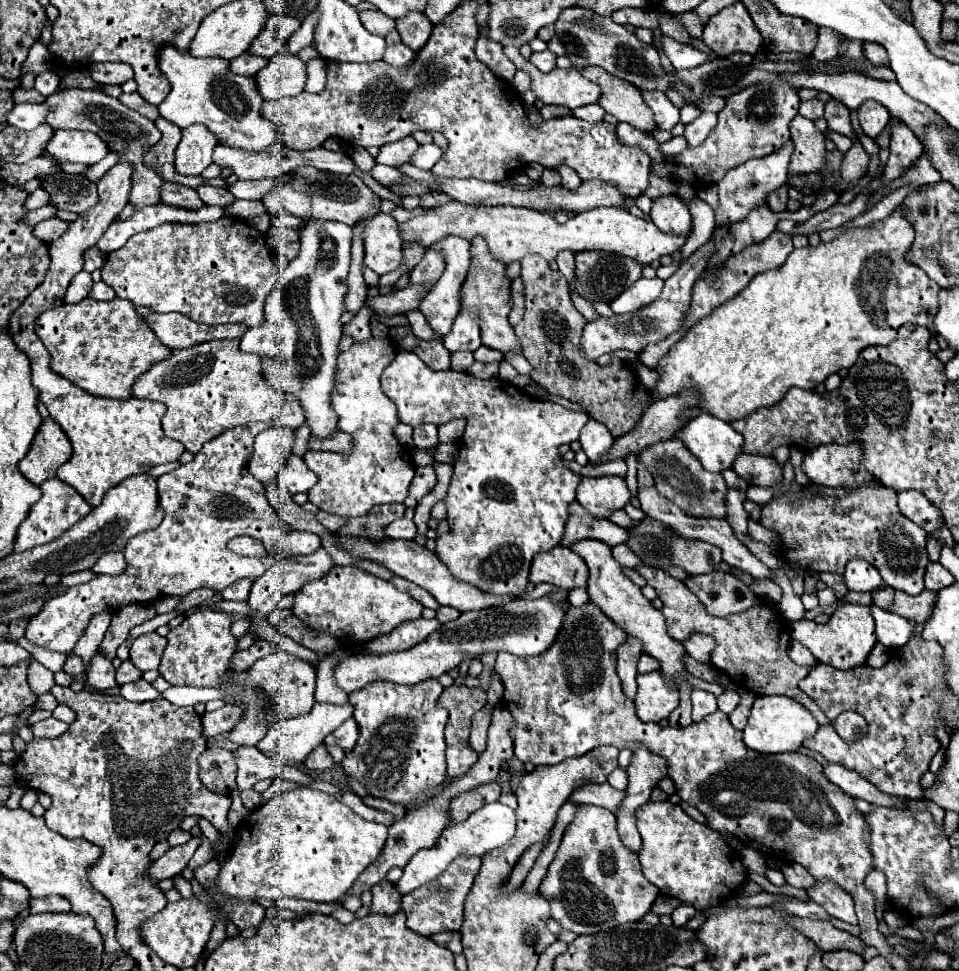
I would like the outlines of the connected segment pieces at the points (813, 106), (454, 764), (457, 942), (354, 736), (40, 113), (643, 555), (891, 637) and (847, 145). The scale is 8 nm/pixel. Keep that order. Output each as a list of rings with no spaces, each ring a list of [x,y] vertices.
[[[810,99],[810,101],[802,101],[800,103],[800,115],[806,119],[820,119],[824,115],[824,103],[818,99]]]
[[[466,685],[446,687],[442,693],[442,707],[448,709],[450,717],[446,723],[446,761],[448,775],[462,777],[478,761],[478,753],[468,745],[470,719],[486,705],[486,693],[478,687],[470,689]]]
[[[436,933],[430,935],[430,939],[442,947],[448,947],[454,953],[462,953],[462,935],[460,933]]]
[[[346,719],[336,731],[336,741],[338,741],[338,747],[342,749],[352,749],[358,741],[358,735],[360,735],[360,729],[358,729],[358,723],[356,719]]]
[[[22,103],[16,105],[10,113],[8,113],[8,123],[18,127],[18,129],[34,129],[40,123],[44,123],[46,119],[46,107],[44,105],[32,105],[32,103]]]
[[[644,519],[640,521],[634,529],[634,537],[630,537],[630,541],[626,543],[646,565],[650,567],[664,567],[664,565],[678,565],[682,569],[688,571],[688,575],[700,575],[700,573],[708,573],[708,571],[714,571],[712,563],[720,563],[722,561],[722,555],[720,555],[720,549],[710,545],[710,543],[704,543],[704,541],[690,541],[690,539],[684,539],[676,533],[670,531],[668,525],[660,523],[660,521],[654,521],[654,519]]]
[[[870,605],[870,611],[876,621],[876,637],[884,647],[902,647],[908,643],[912,633],[910,621],[888,613],[876,605]]]
[[[828,129],[824,135],[826,135],[828,139],[832,139],[834,145],[836,145],[840,151],[848,151],[852,146],[851,139],[844,137],[844,135],[840,135],[840,133],[836,133],[836,131],[832,131],[832,129]]]

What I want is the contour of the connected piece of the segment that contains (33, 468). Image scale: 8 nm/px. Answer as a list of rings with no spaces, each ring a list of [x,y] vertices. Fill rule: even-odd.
[[[48,417],[38,429],[28,455],[20,461],[20,471],[28,481],[40,485],[42,481],[54,477],[56,469],[66,463],[70,455],[72,445],[66,433]]]

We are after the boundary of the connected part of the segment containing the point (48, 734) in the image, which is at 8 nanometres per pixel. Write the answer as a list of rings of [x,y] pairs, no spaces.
[[[50,717],[50,719],[46,719],[46,721],[32,723],[32,725],[30,725],[30,729],[32,729],[32,733],[34,733],[36,739],[56,739],[56,737],[60,737],[62,733],[66,733],[68,727],[70,727],[68,723],[58,721],[56,717]]]

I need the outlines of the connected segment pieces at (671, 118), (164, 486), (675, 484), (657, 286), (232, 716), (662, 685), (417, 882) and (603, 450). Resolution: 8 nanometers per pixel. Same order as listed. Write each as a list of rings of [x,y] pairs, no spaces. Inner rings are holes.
[[[650,91],[650,93],[642,93],[642,97],[650,105],[650,109],[654,111],[654,117],[656,117],[656,123],[660,129],[670,131],[680,121],[678,107],[674,107],[674,103],[664,93]]]
[[[264,423],[228,429],[226,433],[222,433],[222,437],[216,437],[214,441],[210,441],[210,445],[204,445],[204,449],[190,463],[180,465],[178,469],[160,475],[156,479],[158,481],[158,507],[164,511],[164,519],[156,529],[136,535],[126,543],[126,549],[124,549],[126,569],[120,575],[96,575],[88,583],[68,587],[62,595],[50,599],[42,607],[42,611],[30,619],[30,623],[26,627],[26,639],[38,647],[70,655],[78,637],[84,633],[86,625],[90,623],[90,619],[96,613],[116,611],[116,609],[120,609],[124,605],[132,605],[132,603],[152,603],[152,601],[166,597],[166,595],[188,595],[190,591],[200,589],[200,587],[222,591],[234,579],[260,577],[276,563],[276,559],[282,559],[284,553],[280,549],[280,541],[290,533],[290,527],[286,523],[282,523],[282,519],[278,517],[278,513],[270,505],[264,485],[260,481],[256,481],[252,477],[252,473],[246,469],[246,461],[252,455],[254,437],[264,429],[266,429]],[[236,535],[256,537],[258,541],[264,543],[268,555],[240,557],[240,555],[228,551],[226,543]]]
[[[672,437],[666,441],[658,441],[650,447],[644,447],[638,453],[640,463],[652,473],[654,477],[654,487],[662,497],[678,505],[684,513],[692,517],[716,517],[724,519],[726,517],[726,507],[724,507],[724,495],[726,495],[726,481],[722,479],[720,473],[710,473],[702,469],[700,461],[682,445],[680,439]]]
[[[640,279],[630,289],[626,289],[622,295],[618,295],[614,301],[610,301],[610,307],[614,313],[632,313],[648,303],[652,303],[662,293],[664,281],[654,279]]]
[[[224,705],[218,711],[204,713],[202,717],[202,727],[204,727],[204,737],[214,737],[220,733],[228,733],[230,729],[236,727],[236,723],[242,719],[242,707],[238,705]]]
[[[658,671],[638,675],[636,713],[644,723],[660,723],[678,707],[678,689],[670,689]]]
[[[494,801],[488,803],[484,807],[480,807],[478,811],[474,811],[462,825],[450,825],[442,831],[438,843],[430,849],[420,849],[404,867],[404,875],[400,877],[400,881],[396,883],[396,889],[400,895],[406,895],[410,891],[414,891],[416,887],[424,885],[426,881],[432,881],[436,875],[440,875],[450,861],[458,855],[458,853],[470,853],[470,855],[484,855],[496,847],[502,847],[504,843],[508,843],[514,837],[516,831],[516,811],[510,809],[508,805]]]
[[[590,419],[580,433],[580,443],[582,443],[584,453],[588,455],[588,461],[598,463],[598,461],[602,461],[602,457],[606,457],[610,453],[612,445],[614,445],[614,437],[606,429],[606,425]]]

